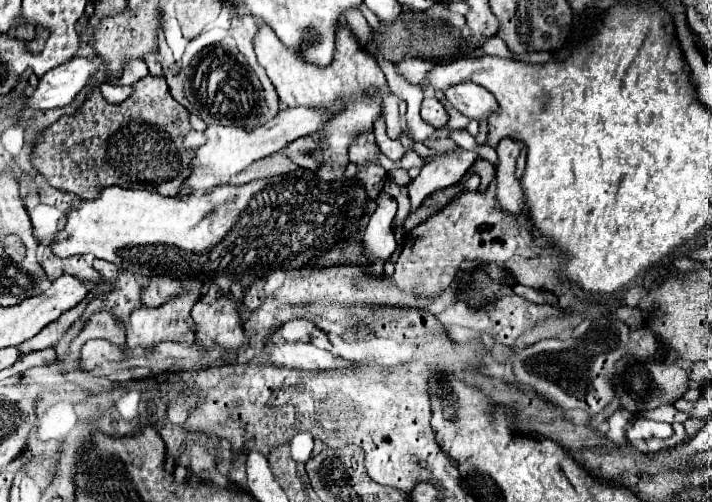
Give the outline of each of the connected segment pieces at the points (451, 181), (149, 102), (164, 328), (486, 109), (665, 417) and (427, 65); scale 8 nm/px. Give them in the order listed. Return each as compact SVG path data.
M463 150L461 155L449 155L449 157L437 157L429 165L421 169L421 173L409 183L409 199L411 199L411 213L421 207L425 197L429 197L433 191L455 185L467 169L473 165L477 155L473 151Z
M147 75L145 79L137 81L133 89L133 95L121 105L107 103L101 91L95 89L73 117L61 117L49 129L37 135L33 147L33 165L37 171L43 173L51 185L77 193L83 199L91 199L93 191L111 185L123 189L153 189L161 195L177 197L183 179L189 175L191 157L195 155L195 151L187 151L181 145L181 135L191 129L189 111L171 97L165 79Z
M183 281L183 287L185 287L185 291L179 297L171 299L169 303L165 303L157 309L141 307L131 313L129 327L127 327L127 345L125 345L129 351L135 351L137 347L151 349L151 347L165 343L165 341L177 341L177 343L191 343L193 341L195 325L191 321L189 311L201 295L201 283L199 281Z
M475 83L451 85L445 91L445 99L461 115L475 119L475 121L489 121L491 113L499 113L495 97L487 89Z
M667 403L667 405L661 405L661 407L653 409L653 411L643 411L637 417L647 417L647 419L655 419L655 421L667 421L667 423L675 423L675 421L683 423L689 415L677 411L671 403Z
M405 59L405 61L401 61L401 65L397 63L397 71L399 71L399 75L407 77L407 81L411 81L411 83L421 83L423 77L425 77L425 73L427 73L433 65L435 65L435 63L431 63L431 61Z

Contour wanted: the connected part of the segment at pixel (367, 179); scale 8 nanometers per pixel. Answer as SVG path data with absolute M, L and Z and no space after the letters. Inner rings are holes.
M369 163L367 167L363 167L359 173L357 173L357 179L365 185L367 189L367 195L371 199L375 199L383 187L383 181L385 181L385 169L381 165L375 165L375 163Z

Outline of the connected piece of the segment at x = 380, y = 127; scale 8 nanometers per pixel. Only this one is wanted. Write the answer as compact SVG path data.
M379 119L375 121L375 141L377 141L377 147L381 149L381 153L385 153L391 161L401 161L401 157L415 147L413 141L391 141L385 133L385 121Z

